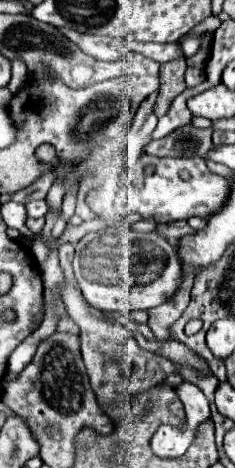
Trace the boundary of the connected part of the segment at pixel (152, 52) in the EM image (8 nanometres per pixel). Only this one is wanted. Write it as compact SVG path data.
M128 42L128 50L132 52L140 52L156 62L170 62L170 60L178 60L184 56L184 52L180 50L180 46L174 44L138 44L138 42Z

